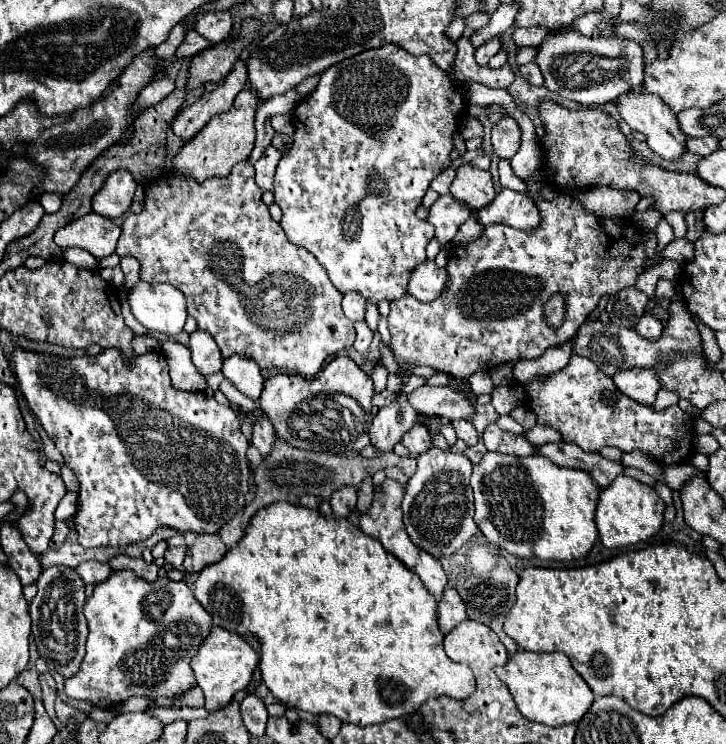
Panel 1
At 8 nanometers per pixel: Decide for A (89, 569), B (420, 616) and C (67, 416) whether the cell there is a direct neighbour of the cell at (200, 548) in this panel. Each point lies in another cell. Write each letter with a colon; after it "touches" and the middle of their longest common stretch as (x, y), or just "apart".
A: apart
B: touches (210, 564)
C: touches (205, 533)

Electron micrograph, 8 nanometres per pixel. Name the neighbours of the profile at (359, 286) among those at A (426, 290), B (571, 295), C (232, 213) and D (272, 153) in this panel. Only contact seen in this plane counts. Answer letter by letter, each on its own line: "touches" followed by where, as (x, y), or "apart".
A: touches (411, 274)
B: touches (399, 297)
C: touches (312, 255)
D: touches (275, 171)

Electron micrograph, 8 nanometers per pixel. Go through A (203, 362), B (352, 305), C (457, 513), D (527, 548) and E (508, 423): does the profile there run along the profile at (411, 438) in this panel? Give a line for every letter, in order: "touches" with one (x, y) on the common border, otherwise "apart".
A: apart
B: apart
C: touches (424, 451)
D: apart
E: apart

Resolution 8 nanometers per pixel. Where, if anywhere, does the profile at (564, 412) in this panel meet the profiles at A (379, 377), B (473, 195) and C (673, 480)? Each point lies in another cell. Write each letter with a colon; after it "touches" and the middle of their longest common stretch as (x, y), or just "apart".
A: apart
B: apart
C: touches (673, 464)

